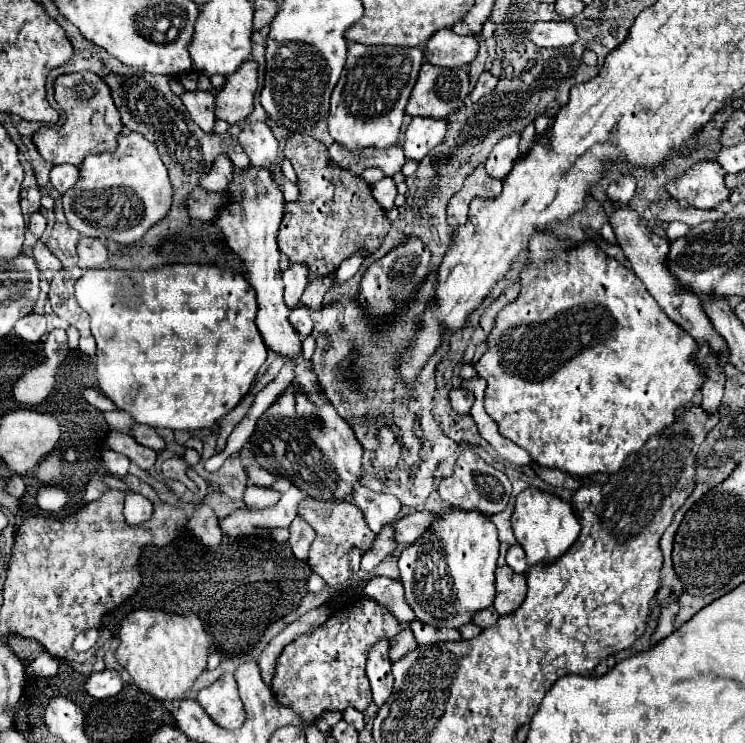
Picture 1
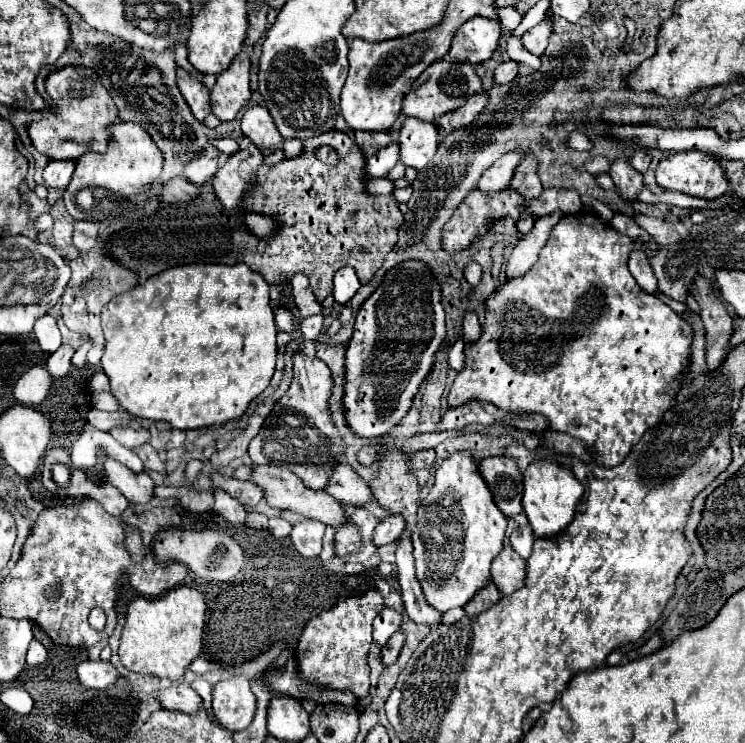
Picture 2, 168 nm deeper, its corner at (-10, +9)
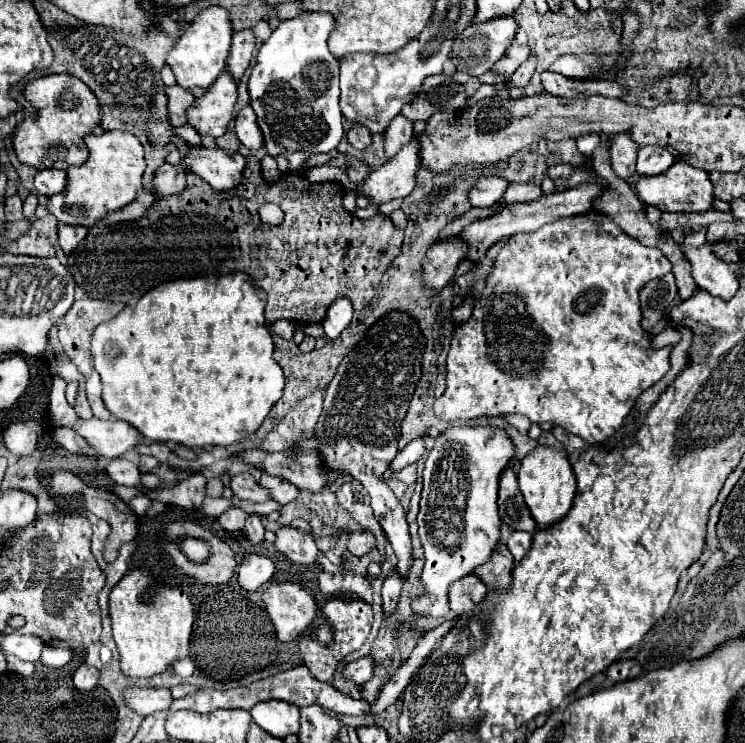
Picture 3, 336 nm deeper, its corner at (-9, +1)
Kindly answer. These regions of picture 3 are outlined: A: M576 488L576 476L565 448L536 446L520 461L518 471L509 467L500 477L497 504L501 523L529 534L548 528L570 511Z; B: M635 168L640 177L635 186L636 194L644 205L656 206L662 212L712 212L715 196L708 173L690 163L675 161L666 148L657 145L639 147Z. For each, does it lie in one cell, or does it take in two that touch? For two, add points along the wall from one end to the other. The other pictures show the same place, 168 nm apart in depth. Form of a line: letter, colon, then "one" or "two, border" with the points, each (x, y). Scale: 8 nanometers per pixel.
A: two, border (516, 472), (518, 489), (538, 529)
B: two, border (674, 160), (660, 174), (639, 176)

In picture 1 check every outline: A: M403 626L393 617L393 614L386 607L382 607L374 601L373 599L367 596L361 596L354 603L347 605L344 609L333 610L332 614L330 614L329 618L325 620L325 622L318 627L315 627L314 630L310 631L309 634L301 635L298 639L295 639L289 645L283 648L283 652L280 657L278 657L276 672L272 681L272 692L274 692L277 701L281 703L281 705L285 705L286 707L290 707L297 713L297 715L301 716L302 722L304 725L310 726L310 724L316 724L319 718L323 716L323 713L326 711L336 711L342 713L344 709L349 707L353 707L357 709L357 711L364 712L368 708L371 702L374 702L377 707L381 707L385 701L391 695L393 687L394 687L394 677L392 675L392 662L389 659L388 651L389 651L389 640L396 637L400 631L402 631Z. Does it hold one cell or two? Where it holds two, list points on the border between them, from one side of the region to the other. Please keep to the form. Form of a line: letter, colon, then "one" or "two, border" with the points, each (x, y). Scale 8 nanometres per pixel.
A: two, border (388, 640), (382, 637), (366, 653), (365, 675), (372, 701)

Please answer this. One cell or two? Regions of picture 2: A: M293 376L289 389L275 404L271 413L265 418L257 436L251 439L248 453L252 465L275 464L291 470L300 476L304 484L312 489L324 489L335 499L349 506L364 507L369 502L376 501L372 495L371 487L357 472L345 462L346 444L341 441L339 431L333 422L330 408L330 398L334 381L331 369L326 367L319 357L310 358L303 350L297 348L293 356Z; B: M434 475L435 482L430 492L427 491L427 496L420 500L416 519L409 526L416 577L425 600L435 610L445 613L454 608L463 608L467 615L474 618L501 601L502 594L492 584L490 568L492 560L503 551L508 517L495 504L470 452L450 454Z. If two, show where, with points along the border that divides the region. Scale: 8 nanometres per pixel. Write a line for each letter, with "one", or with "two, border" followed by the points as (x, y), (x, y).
A: two, border (344, 462), (341, 462), (331, 473), (325, 488)
B: two, border (491, 583), (483, 587), (464, 606), (464, 609)

